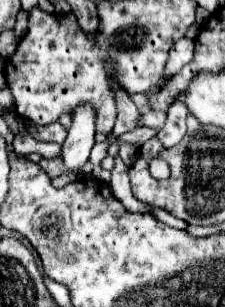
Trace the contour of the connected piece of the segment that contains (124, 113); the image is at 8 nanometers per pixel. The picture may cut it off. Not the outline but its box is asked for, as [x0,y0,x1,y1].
[112,95,140,137]

